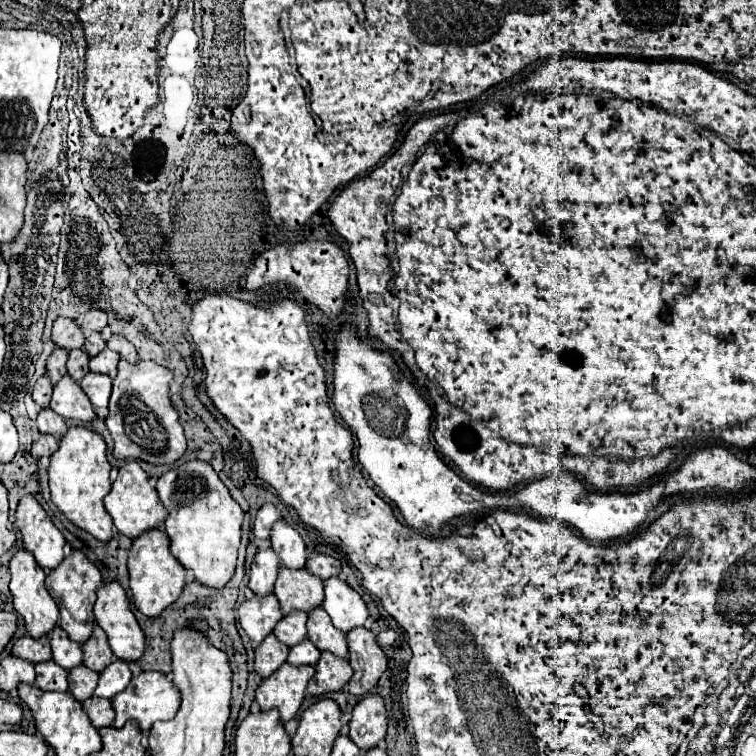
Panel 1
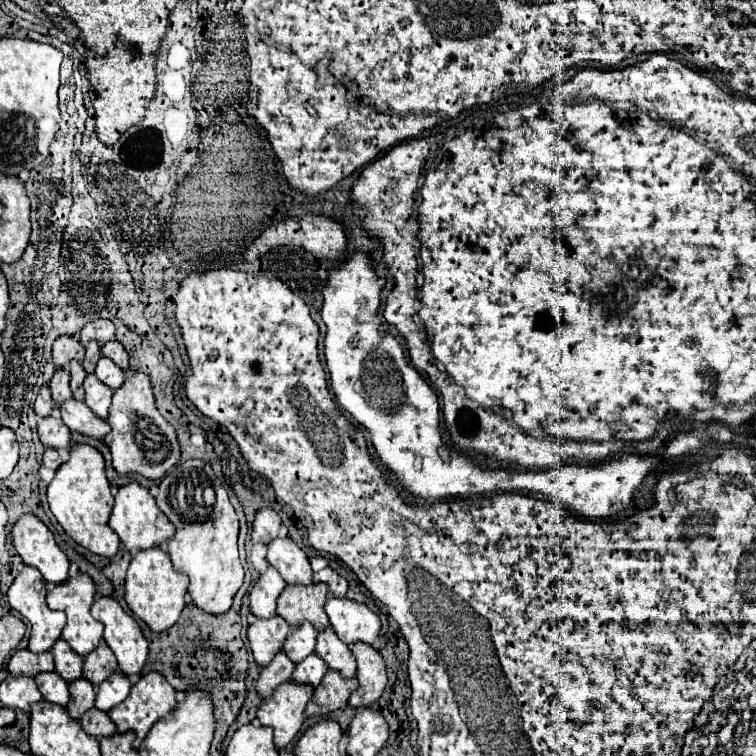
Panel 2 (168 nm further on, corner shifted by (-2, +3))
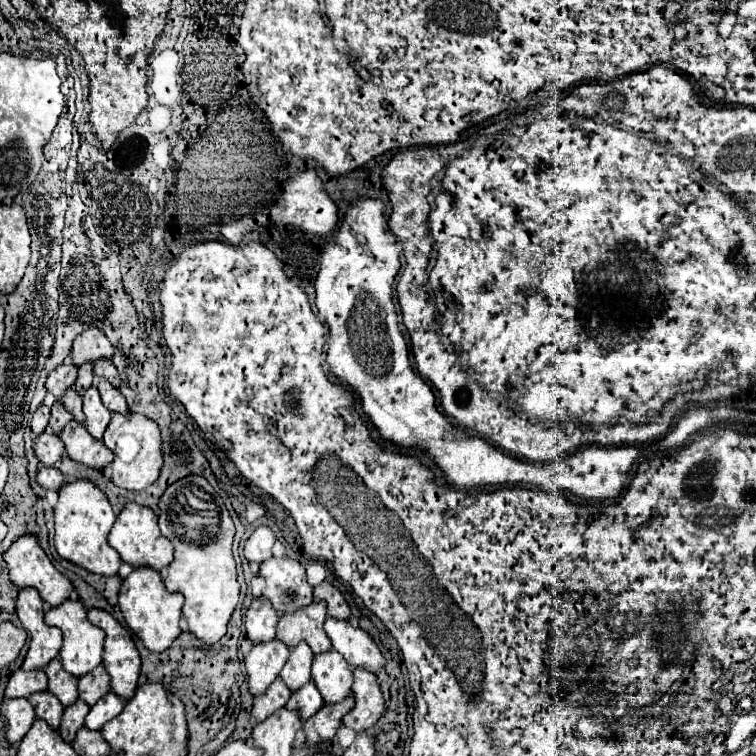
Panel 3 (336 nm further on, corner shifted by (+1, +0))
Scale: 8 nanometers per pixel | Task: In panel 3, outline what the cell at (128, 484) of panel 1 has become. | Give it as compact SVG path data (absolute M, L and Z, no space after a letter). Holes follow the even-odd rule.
M126 503L122 507L108 535L108 543L120 553L122 561L128 561L132 567L146 565L160 571L172 561L172 543L166 537L162 537L158 529L158 515L152 509L146 509L144 505L138 505L138 503Z

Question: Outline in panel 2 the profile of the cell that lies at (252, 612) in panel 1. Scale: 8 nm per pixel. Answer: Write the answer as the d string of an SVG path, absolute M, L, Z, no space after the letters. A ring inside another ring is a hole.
M273 616L269 620L255 618L255 622L249 626L247 638L259 668L265 668L275 658L275 654L283 650L289 630L289 624L285 624L285 620L279 616Z

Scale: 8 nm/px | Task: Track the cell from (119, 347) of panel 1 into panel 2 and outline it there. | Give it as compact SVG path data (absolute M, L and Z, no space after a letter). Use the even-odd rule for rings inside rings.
M117 340L103 344L103 346L101 346L101 354L107 356L109 360L113 360L117 366L121 366L123 372L129 370L129 358L127 358L127 354L125 354L125 348L123 348Z

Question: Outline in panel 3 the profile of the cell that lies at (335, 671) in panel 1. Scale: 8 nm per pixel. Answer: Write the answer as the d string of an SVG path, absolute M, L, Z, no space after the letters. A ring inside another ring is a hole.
M348 695L344 701L340 701L338 705L322 705L320 713L314 713L314 717L310 717L310 721L304 721L304 733L308 739L308 745L316 745L320 741L332 739L340 727L342 717L354 707L354 697Z

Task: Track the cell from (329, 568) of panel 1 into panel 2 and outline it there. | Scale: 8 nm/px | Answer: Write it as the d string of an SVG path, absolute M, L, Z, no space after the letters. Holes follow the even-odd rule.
M323 568L321 572L317 572L317 574L313 576L313 582L325 582L325 584L329 586L331 596L335 596L335 598L345 598L345 594L347 594L347 580L341 578L341 576L339 576L335 570L331 570L331 568Z

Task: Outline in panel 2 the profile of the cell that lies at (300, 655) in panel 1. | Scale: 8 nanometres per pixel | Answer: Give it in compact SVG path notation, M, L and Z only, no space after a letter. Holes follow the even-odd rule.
M311 654L309 658L305 658L305 662L299 662L295 666L295 672L291 676L293 684L311 684L313 688L317 688L325 676L325 664L321 662L321 658L317 658L315 654Z

